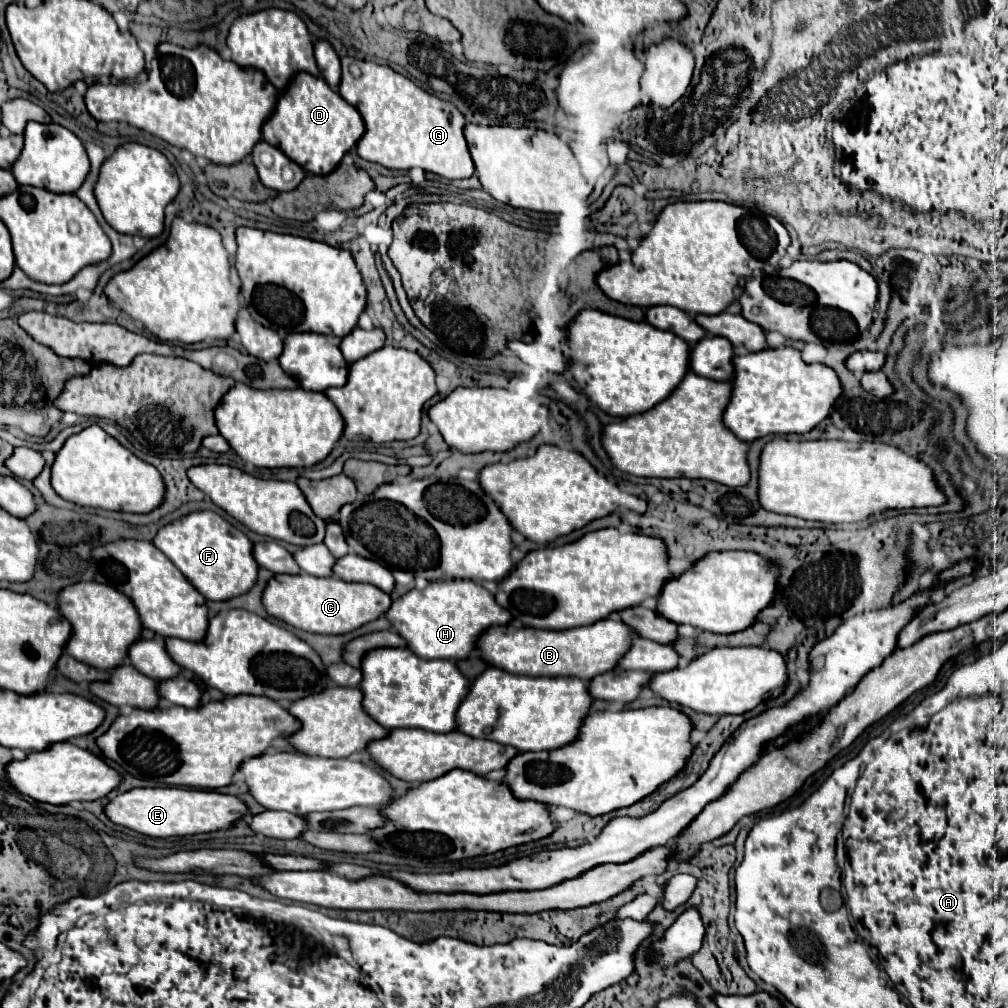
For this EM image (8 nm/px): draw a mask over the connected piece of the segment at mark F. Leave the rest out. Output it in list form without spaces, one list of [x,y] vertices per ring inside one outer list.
[[[210,510],[190,512],[162,526],[152,544],[172,560],[172,564],[194,584],[206,600],[228,600],[252,588],[258,574],[258,564],[252,558],[250,538],[234,528],[228,520]]]

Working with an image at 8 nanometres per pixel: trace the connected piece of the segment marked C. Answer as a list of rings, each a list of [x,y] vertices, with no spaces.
[[[274,574],[264,588],[264,608],[294,628],[318,634],[344,634],[378,618],[390,608],[392,600],[386,592],[372,584],[344,582],[338,578],[316,578],[310,574]]]

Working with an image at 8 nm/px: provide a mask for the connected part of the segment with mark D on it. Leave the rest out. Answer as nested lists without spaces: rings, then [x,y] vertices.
[[[308,72],[292,76],[284,92],[280,92],[274,112],[262,126],[264,140],[282,150],[308,174],[330,174],[362,134],[364,122],[360,112],[342,100],[342,96],[334,92],[324,78]]]

